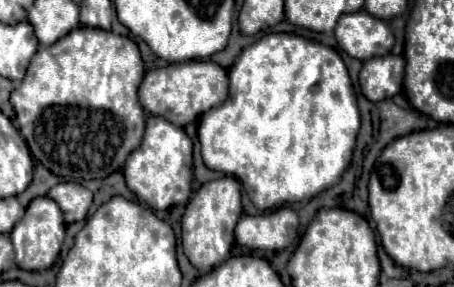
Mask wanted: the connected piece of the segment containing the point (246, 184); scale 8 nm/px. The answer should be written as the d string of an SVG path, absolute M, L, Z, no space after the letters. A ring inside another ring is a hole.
M266 33L260 41L248 45L238 59L234 61L234 65L228 69L228 77L230 77L230 93L228 99L220 105L220 107L212 107L210 111L206 111L200 117L200 125L198 125L198 139L200 139L200 147L202 147L202 159L204 165L212 171L220 171L226 173L234 179L238 179L242 183L242 187L246 189L250 201L254 203L254 207L266 211L266 209L276 209L282 207L284 203L296 203L296 201L304 201L310 199L334 185L338 185L342 173L348 169L350 161L352 161L352 151L356 145L356 135L360 129L360 113L358 113L358 105L356 105L356 96L352 88L350 77L348 77L348 69L342 61L342 57L332 49L326 47L322 43L316 41L308 41L300 35L288 35L288 33Z

